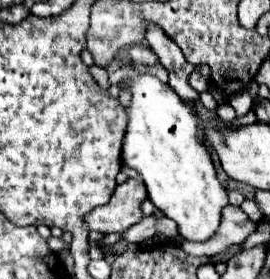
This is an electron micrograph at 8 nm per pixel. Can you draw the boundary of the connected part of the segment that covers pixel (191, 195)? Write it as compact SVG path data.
M138 73L132 77L126 77L122 91L130 93L130 105L126 107L128 115L128 129L124 135L124 147L122 147L122 161L126 167L138 171L144 179L148 199L170 219L178 223L178 231L184 239L188 241L206 241L210 239L218 225L220 225L220 211L224 205L228 205L226 189L220 185L208 147L202 141L198 133L198 115L194 105L182 101L178 93L170 87L164 85L158 77L150 73Z

